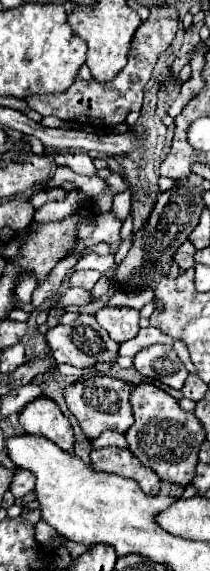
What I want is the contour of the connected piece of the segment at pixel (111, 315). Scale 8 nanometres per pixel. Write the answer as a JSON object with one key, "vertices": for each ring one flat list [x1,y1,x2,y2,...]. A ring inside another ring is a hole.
{"vertices":[[102,308,96,314,98,324,110,334,112,340,116,342,126,342,132,340,140,326,138,326,138,312,134,308]]}

